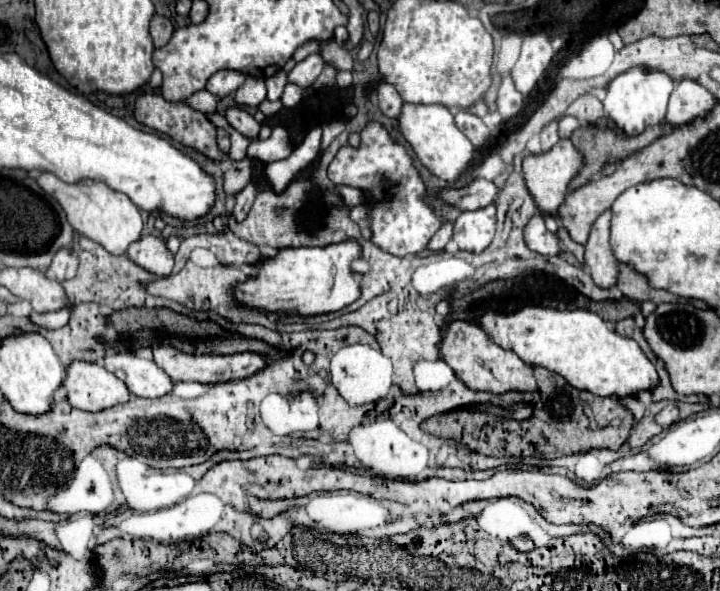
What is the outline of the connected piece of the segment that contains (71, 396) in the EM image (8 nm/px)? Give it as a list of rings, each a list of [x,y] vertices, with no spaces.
[[[71,361],[65,369],[63,387],[69,405],[83,411],[101,411],[131,399],[125,383],[105,371],[99,362]]]

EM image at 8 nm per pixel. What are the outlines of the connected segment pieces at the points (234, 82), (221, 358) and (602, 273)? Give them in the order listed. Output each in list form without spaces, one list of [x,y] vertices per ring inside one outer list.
[[[217,71],[215,75],[209,77],[205,89],[217,97],[225,97],[229,93],[235,93],[245,83],[245,79],[247,75],[239,71]]]
[[[161,345],[153,349],[155,363],[173,379],[173,381],[199,381],[199,383],[219,383],[229,379],[243,379],[265,367],[267,359],[257,353],[235,353],[235,355],[189,355],[175,347]]]
[[[611,209],[603,211],[591,225],[589,239],[585,245],[585,265],[589,267],[593,281],[601,287],[615,287],[617,281],[617,271],[615,271],[617,259],[613,257],[609,245],[609,221],[611,221]]]

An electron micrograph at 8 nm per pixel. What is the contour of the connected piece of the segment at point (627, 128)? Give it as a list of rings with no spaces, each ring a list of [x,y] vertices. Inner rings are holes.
[[[635,65],[609,81],[603,107],[607,117],[615,121],[619,129],[623,129],[627,135],[637,135],[645,127],[665,121],[671,91],[673,91],[673,79],[665,71],[649,69],[647,65]]]

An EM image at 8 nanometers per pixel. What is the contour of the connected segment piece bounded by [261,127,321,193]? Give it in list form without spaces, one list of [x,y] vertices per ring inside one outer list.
[[[315,127],[287,159],[265,163],[261,177],[269,183],[273,191],[281,193],[313,159],[317,159],[319,145],[321,145],[321,127]]]

